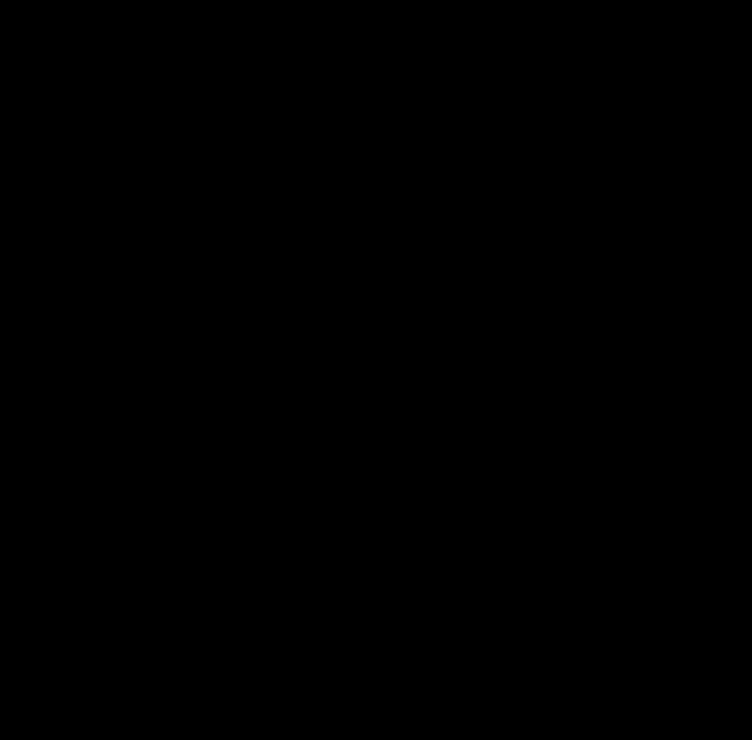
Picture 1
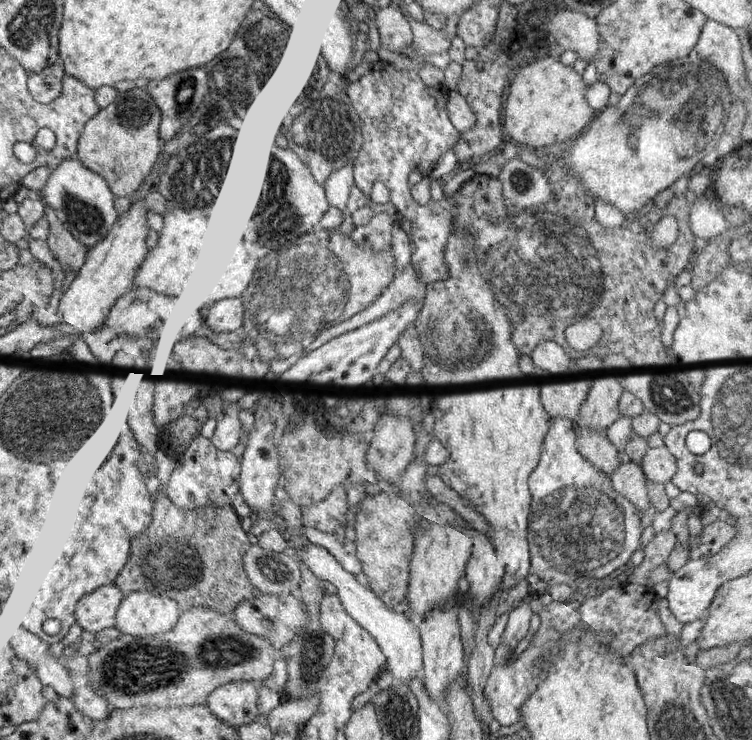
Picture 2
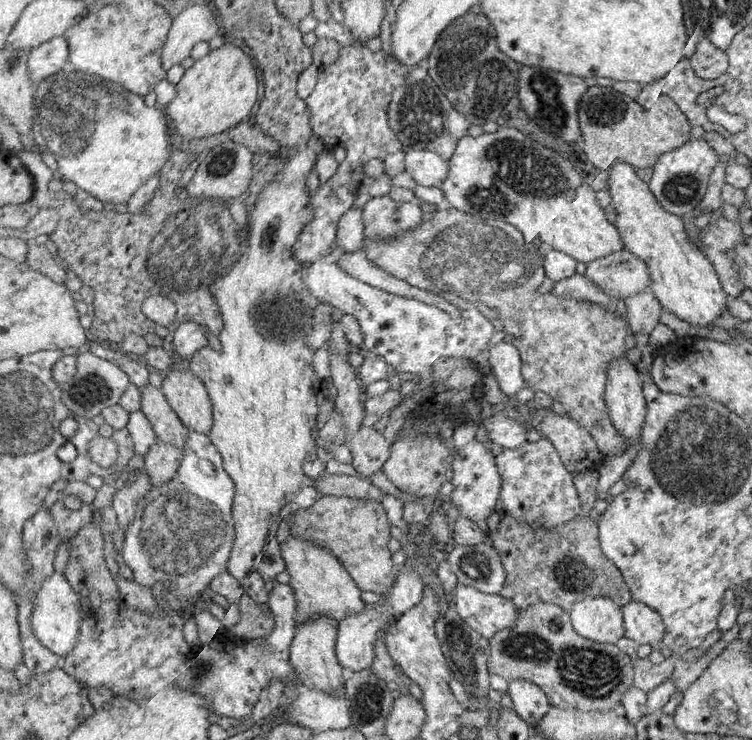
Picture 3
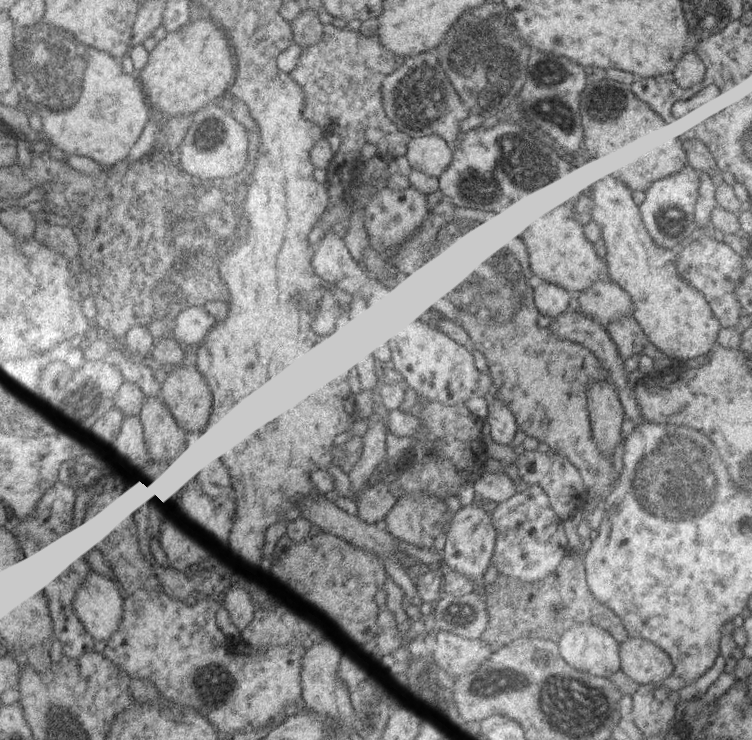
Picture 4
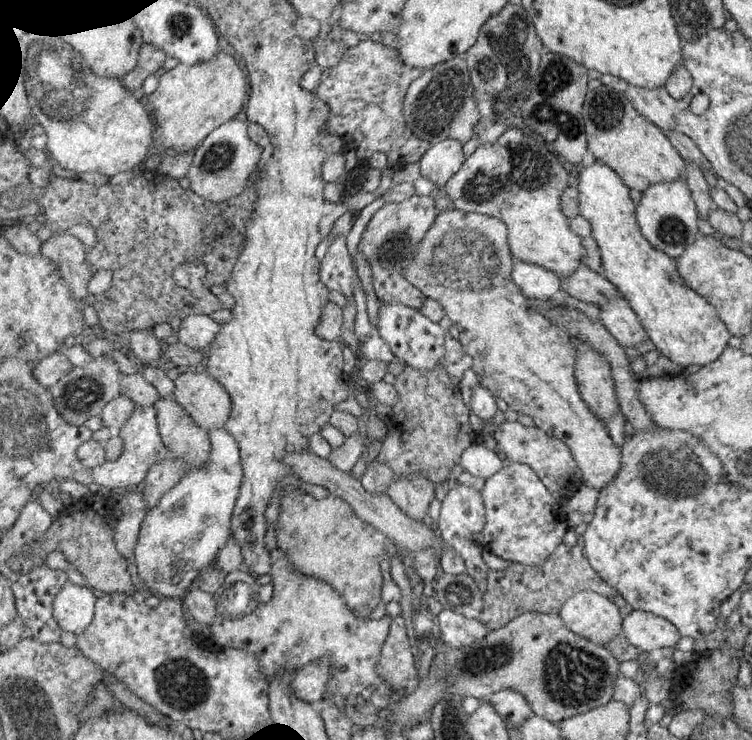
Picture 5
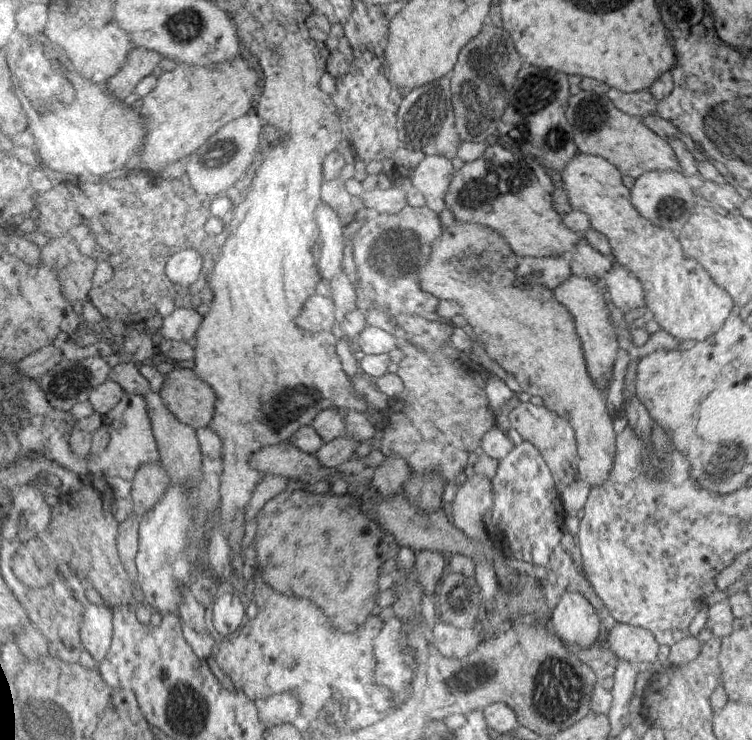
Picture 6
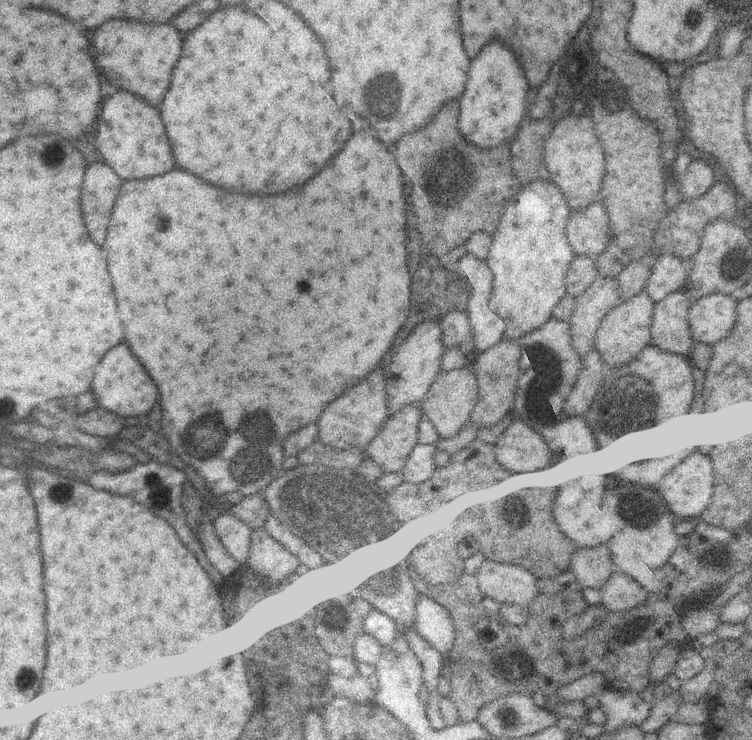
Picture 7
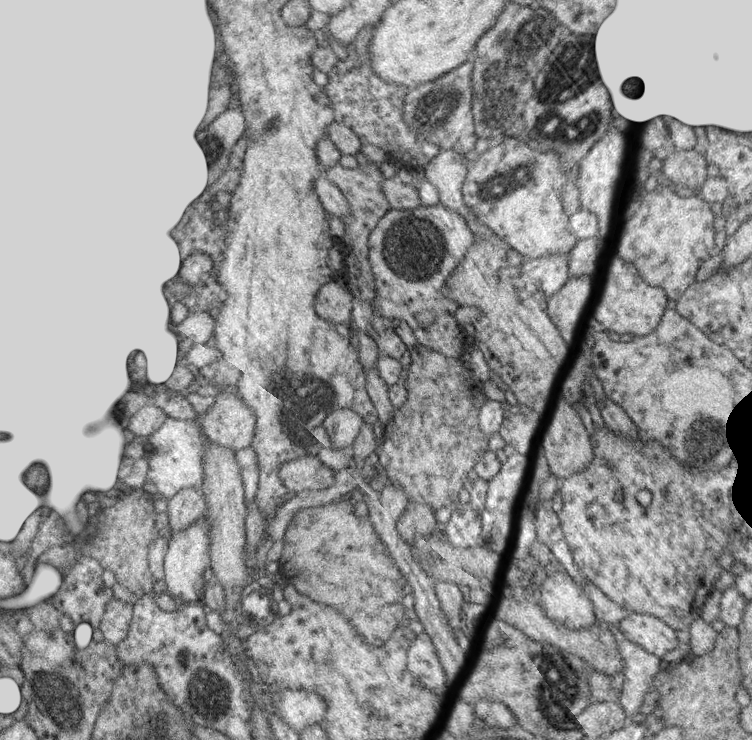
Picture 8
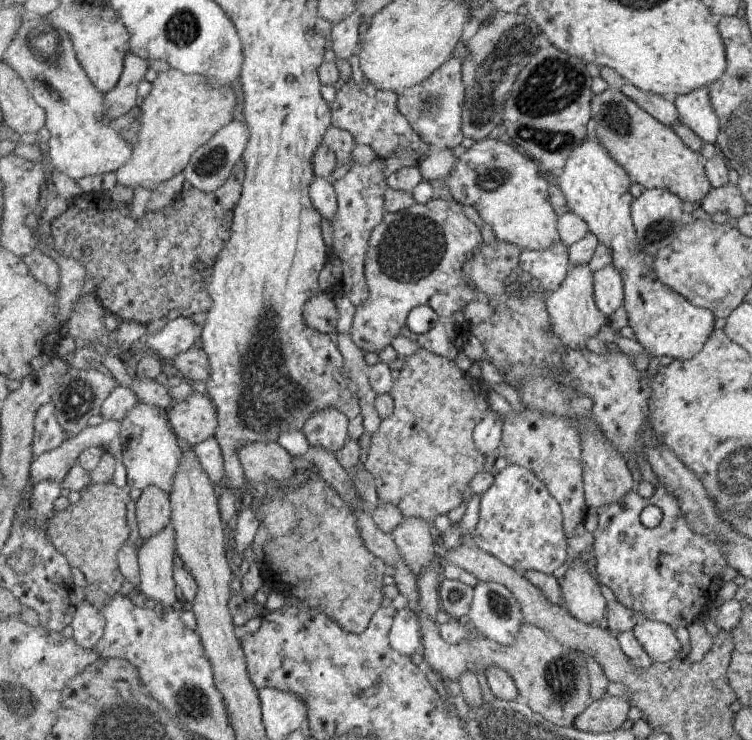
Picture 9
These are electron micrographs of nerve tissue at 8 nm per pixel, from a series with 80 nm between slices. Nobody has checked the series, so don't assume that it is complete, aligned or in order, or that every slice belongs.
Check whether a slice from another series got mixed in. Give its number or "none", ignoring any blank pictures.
7

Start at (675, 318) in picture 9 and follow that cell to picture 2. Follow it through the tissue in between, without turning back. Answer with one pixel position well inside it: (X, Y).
(106, 271)

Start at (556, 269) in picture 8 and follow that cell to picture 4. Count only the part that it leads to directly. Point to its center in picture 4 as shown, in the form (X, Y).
(553, 301)

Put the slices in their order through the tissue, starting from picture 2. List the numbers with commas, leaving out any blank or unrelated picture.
2, 3, 4, 5, 6, 8, 9

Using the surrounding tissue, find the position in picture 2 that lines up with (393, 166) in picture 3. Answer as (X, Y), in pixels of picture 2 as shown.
(370, 189)

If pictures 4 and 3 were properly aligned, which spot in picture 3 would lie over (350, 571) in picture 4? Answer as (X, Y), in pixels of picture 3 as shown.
(359, 528)

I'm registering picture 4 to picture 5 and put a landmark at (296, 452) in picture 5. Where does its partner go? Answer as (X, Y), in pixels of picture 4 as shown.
(288, 485)

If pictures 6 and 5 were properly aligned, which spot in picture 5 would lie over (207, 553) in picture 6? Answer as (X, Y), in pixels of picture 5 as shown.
(216, 545)

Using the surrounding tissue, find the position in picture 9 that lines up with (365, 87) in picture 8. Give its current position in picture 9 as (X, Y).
(362, 91)

